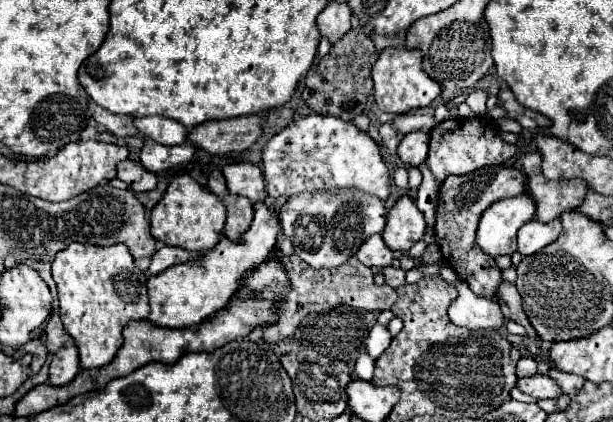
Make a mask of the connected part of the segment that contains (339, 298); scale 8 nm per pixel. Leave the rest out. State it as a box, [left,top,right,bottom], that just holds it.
[264,255,398,345]

